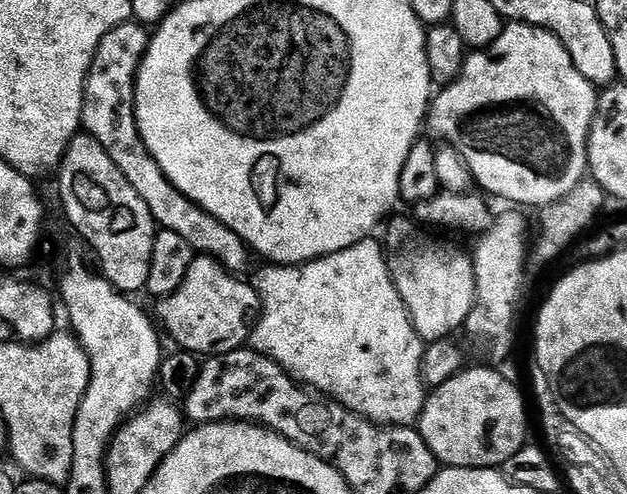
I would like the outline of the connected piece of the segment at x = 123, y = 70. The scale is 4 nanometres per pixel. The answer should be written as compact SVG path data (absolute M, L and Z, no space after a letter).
M130 20L119 24L119 28L111 28L107 36L99 44L95 52L95 60L89 69L85 81L85 99L81 124L84 133L99 140L103 144L103 152L115 160L119 172L127 176L131 188L139 192L139 200L147 204L154 223L162 230L170 230L183 236L187 244L201 256L217 259L225 265L226 270L241 272L245 261L251 258L245 241L231 232L215 216L211 216L199 204L195 204L159 168L159 164L151 156L147 144L143 144L143 136L137 127L137 109L135 108L135 92L137 91L137 74L141 71L141 62L149 51L151 34L142 23Z

